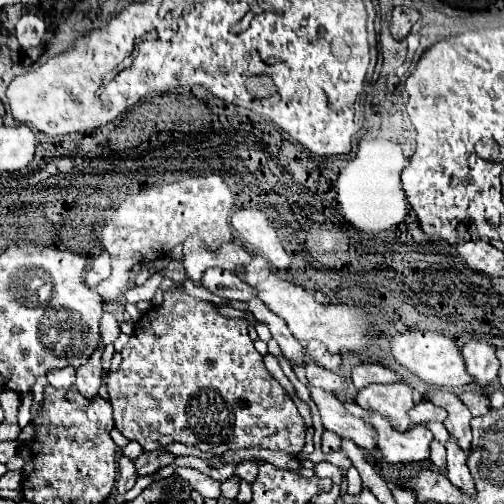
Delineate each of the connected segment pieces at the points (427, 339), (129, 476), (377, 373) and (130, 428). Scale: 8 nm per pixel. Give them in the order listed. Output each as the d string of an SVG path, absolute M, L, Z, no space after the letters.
M407 330L403 334L397 334L391 340L391 354L397 358L399 364L407 366L413 374L417 374L427 384L433 384L437 388L461 388L471 384L471 374L465 368L465 360L461 356L459 346L439 334L439 332L421 332L421 330Z
M121 456L121 458L119 458L119 476L117 476L115 492L117 492L117 494L125 494L127 490L133 488L135 480L137 480L135 462L133 462L129 456Z
M369 362L357 364L353 368L353 372L351 372L351 380L353 380L353 384L355 384L357 390L361 390L367 384L373 384L373 382L381 382L381 384L403 382L403 378L397 372L385 368L383 364L369 364Z
M183 288L165 292L163 304L149 308L139 318L121 354L121 366L107 378L113 420L115 428L127 440L139 442L145 452L171 442L181 442L213 454L235 448L269 448L291 454L303 450L305 422L285 388L265 368L263 356L255 350L243 318L225 318L217 314L211 302L187 296Z

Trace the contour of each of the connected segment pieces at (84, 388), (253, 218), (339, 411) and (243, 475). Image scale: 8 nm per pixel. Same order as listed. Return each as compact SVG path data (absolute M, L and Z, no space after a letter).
M99 338L99 348L95 348L95 352L91 354L91 360L87 360L87 364L77 368L77 390L83 392L83 396L93 398L99 392L101 386L101 350L103 350L103 340Z
M241 208L233 214L231 224L249 248L265 256L277 270L289 272L291 256L283 252L283 244L279 244L279 236L273 230L273 222L267 212L259 208Z
M311 384L307 386L307 390L319 410L325 430L331 430L343 438L351 438L355 444L375 454L375 432L367 422L351 416L337 400L337 396L331 396L331 392L323 392L321 388L315 388Z
M244 462L238 465L234 475L238 475L241 479L248 483L252 483L258 473L258 466L252 462Z

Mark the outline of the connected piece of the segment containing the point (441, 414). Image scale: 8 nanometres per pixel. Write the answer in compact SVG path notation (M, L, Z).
M419 400L419 402L411 408L409 416L411 416L411 422L413 422L413 424L425 424L425 422L429 422L429 420L439 420L439 422L443 422L443 420L447 418L447 412L445 412L443 408L437 408L437 406L431 404L429 400Z

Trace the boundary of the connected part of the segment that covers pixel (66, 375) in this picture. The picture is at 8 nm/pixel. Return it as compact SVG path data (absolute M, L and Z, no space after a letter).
M65 366L65 368L53 368L47 372L47 380L53 386L69 386L75 382L75 368Z

